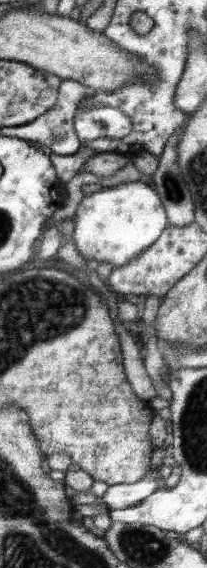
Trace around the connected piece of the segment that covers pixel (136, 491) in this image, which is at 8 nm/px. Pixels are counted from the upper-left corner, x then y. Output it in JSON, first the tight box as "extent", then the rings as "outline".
{"extent":[102,464,172,510],"outline":[[[165,464],[158,468],[151,467],[149,473],[140,482],[111,485],[103,495],[102,501],[106,503],[110,510],[137,506],[156,490],[160,489],[158,480],[161,477],[166,480],[171,473],[172,467]]]}

